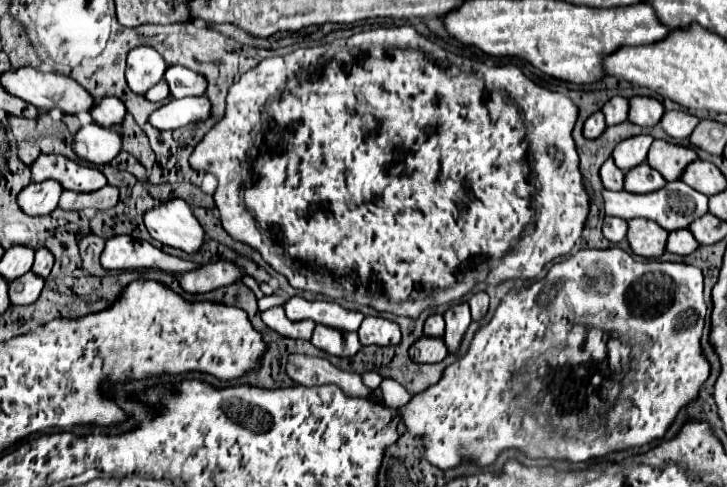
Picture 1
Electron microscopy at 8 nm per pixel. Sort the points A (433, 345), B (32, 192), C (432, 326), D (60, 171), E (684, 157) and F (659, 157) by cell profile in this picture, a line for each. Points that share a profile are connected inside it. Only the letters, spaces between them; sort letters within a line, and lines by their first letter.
A
B
C
D
E F

